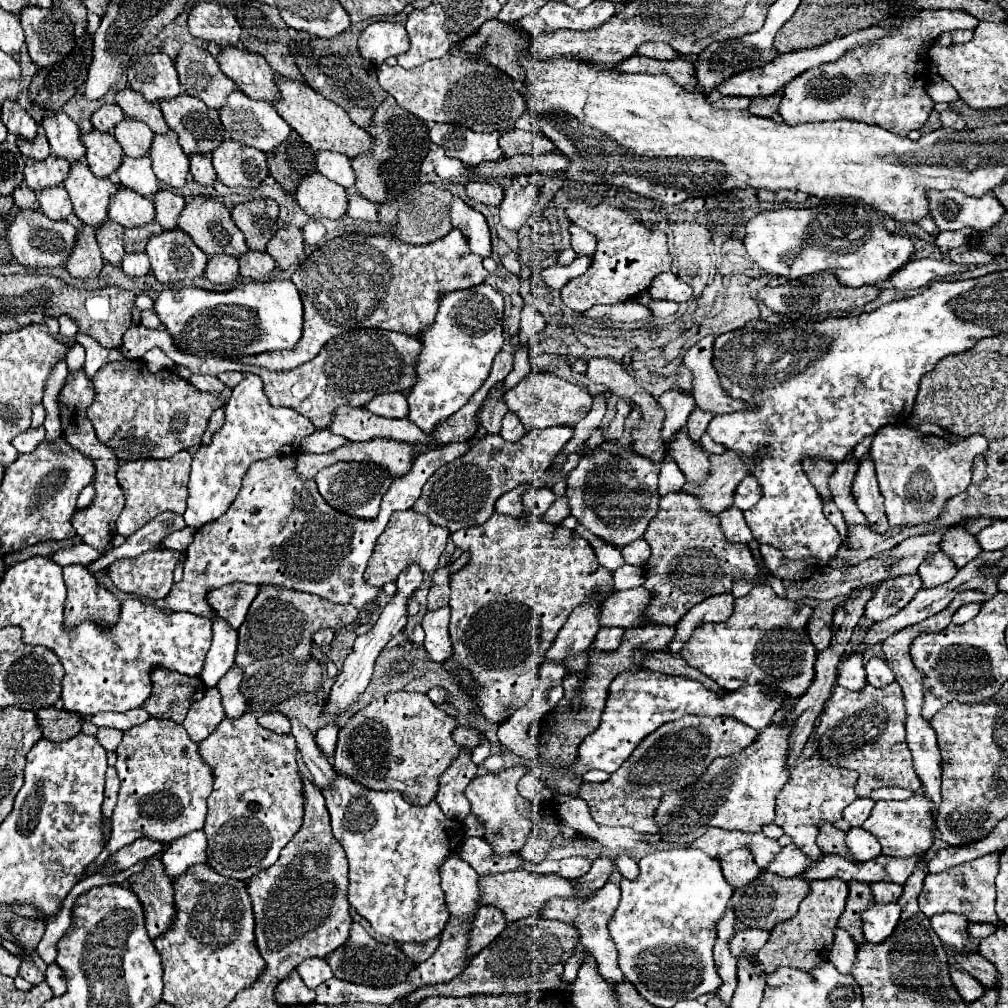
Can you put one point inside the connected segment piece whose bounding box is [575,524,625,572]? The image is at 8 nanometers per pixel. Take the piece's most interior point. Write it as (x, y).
(609, 556)

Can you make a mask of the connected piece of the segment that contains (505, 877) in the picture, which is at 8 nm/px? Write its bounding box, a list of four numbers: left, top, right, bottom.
[479,868,577,922]

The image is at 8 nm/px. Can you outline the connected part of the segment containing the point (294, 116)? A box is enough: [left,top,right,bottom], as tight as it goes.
[275,76,371,160]

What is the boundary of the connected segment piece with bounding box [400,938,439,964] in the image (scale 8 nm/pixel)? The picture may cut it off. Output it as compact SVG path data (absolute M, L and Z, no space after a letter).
M433 938L431 942L425 942L425 944L404 943L400 949L413 960L413 964L419 964L419 962L427 960L427 958L435 952L435 948L437 948L437 944L439 944L437 940L439 940L439 938Z

